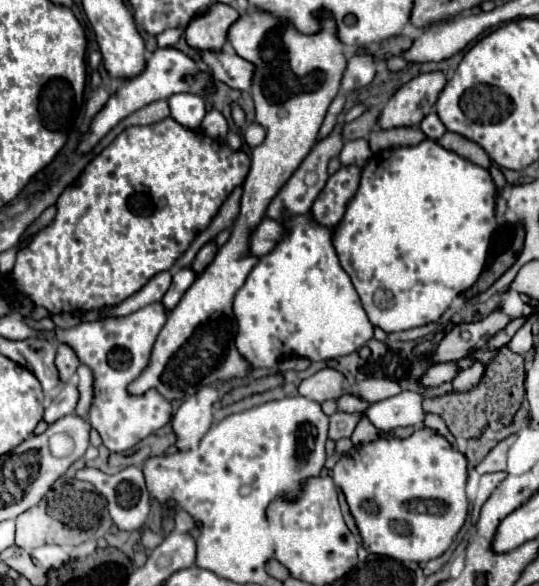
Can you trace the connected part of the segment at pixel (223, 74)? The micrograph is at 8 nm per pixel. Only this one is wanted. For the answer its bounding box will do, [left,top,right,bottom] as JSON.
[200,52,254,90]

